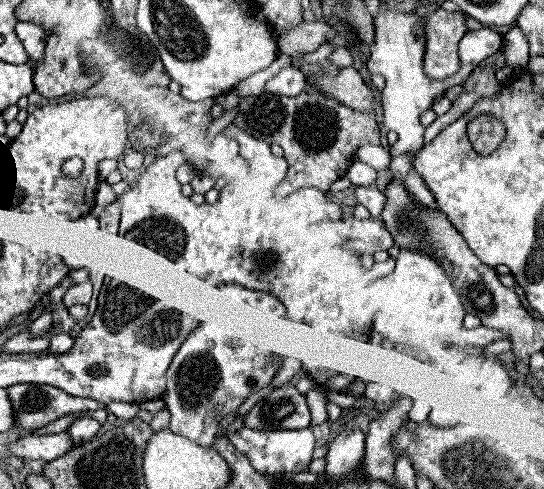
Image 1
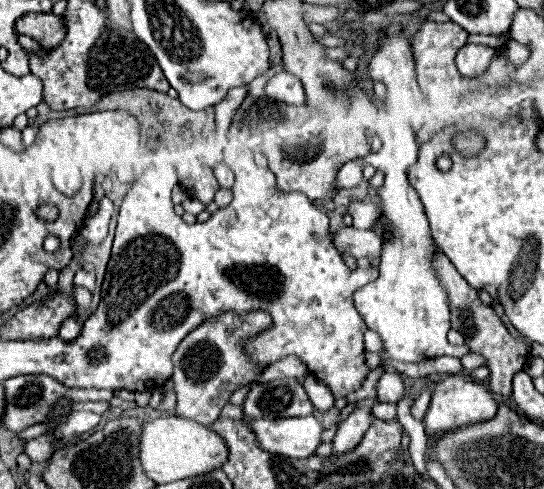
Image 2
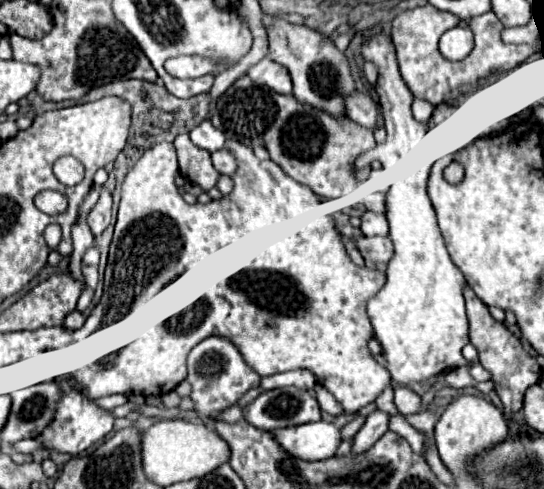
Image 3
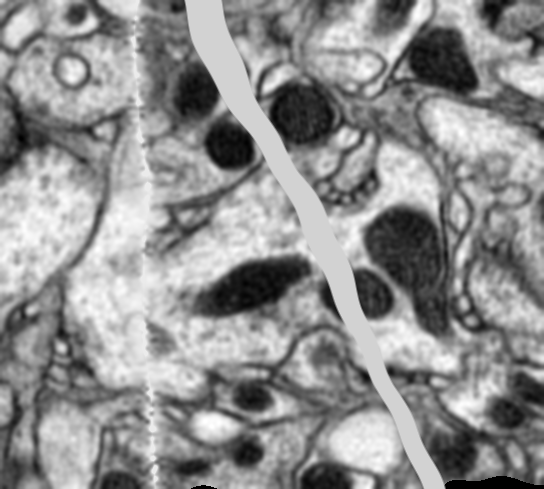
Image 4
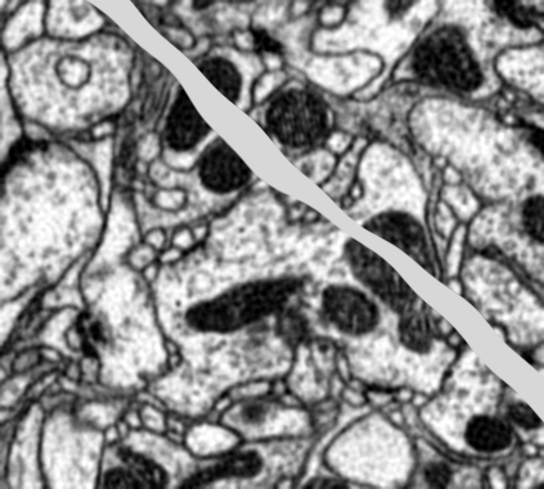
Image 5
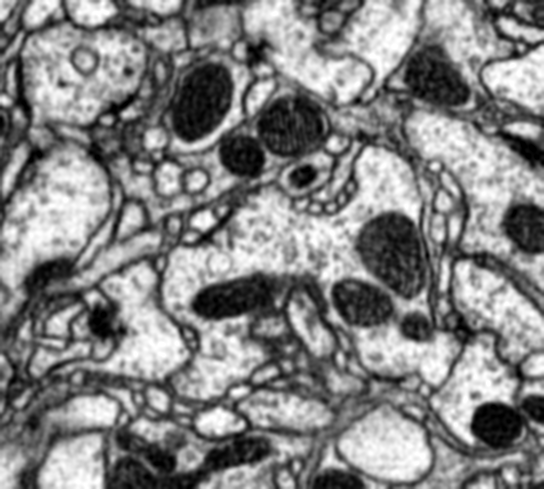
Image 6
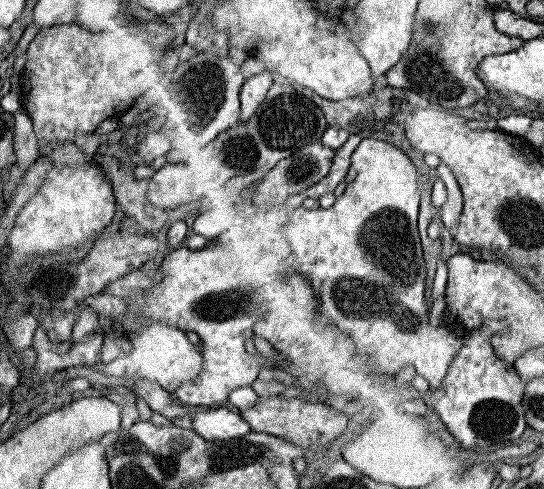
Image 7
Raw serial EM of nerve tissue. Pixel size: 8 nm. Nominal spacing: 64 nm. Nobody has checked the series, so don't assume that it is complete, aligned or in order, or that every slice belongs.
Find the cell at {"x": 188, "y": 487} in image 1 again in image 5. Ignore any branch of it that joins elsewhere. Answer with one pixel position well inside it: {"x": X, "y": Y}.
{"x": 372, "y": 452}

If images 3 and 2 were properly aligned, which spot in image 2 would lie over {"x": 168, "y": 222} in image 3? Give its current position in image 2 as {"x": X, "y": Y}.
{"x": 168, "y": 237}

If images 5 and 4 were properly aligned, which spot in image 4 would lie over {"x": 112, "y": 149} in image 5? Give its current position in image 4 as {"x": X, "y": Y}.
{"x": 114, "y": 147}

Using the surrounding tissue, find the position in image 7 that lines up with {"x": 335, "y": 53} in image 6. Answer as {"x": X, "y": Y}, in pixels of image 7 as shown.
{"x": 332, "y": 48}

